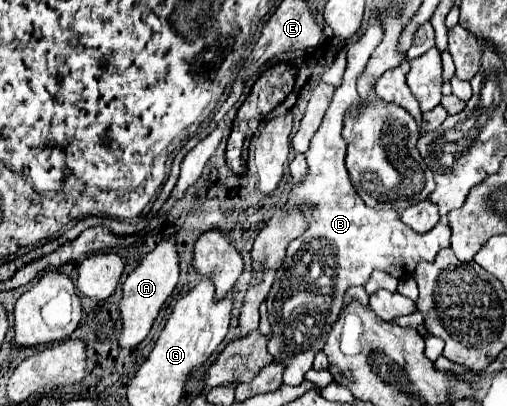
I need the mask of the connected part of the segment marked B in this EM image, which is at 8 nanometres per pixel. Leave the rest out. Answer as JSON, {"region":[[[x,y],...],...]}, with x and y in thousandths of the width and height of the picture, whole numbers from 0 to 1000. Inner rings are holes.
{"region":[[[734,42],[722,81],[686,116],[686,165],[679,180],[679,204],[663,219],[639,298],[611,347],[611,367],[604,372],[607,426],[592,451],[580,456],[564,500],[564,515],[588,520],[604,520],[607,510],[615,510],[615,525],[604,530],[607,564],[600,569],[600,579],[584,584],[568,603],[552,677],[544,667],[544,692],[525,736],[529,791],[536,800],[536,835],[529,845],[529,865],[544,894],[560,899],[564,948],[592,948],[600,938],[600,924],[615,909],[623,869],[639,860],[643,830],[655,800],[667,791],[679,746],[675,736],[686,707],[722,702],[738,663],[750,663],[781,687],[801,687],[832,638],[856,643],[868,613],[888,608],[892,569],[880,544],[868,544],[852,569],[836,579],[817,574],[805,554],[789,544],[785,520],[742,520],[722,510],[686,441],[686,421],[679,406],[682,347],[671,333],[679,308],[679,278],[682,268],[694,268],[698,283],[706,273],[702,195],[718,175],[750,96],[750,47]],[[592,722],[623,727],[631,756],[623,756],[615,741],[584,751],[580,732]]]}

